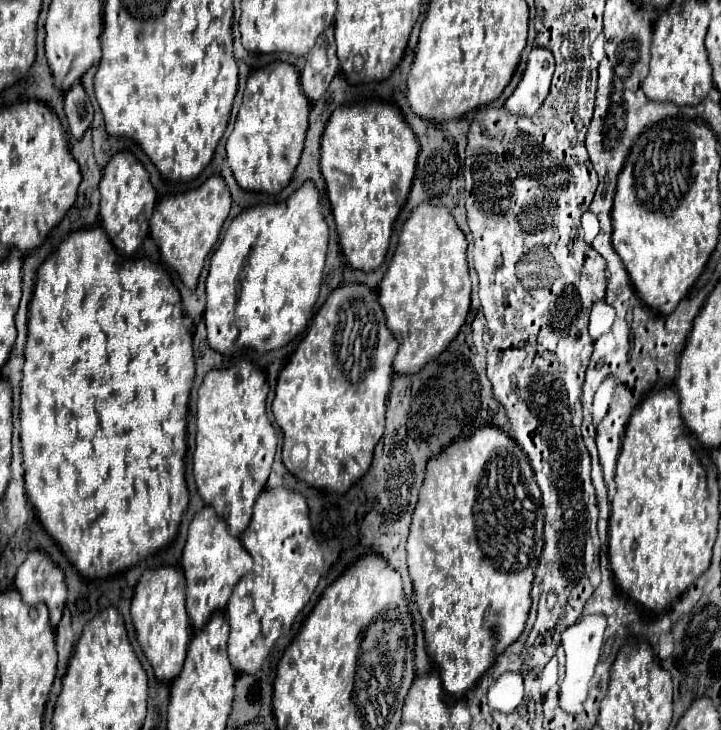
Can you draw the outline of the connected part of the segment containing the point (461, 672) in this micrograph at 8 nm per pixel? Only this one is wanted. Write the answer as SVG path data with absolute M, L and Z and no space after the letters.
M484 423L468 439L464 439L464 441L456 439L444 451L440 451L432 459L428 459L426 477L424 477L424 483L422 483L422 489L420 489L416 509L412 513L412 527L410 527L410 537L408 537L408 543L406 543L406 555L408 555L410 579L414 583L414 597L416 597L416 603L418 603L420 615L422 615L422 623L424 623L422 627L424 627L424 637L426 637L426 649L428 649L430 659L438 667L444 691L448 691L452 695L452 699L464 697L466 691L472 685L476 685L476 681L482 677L482 673L496 661L496 657L510 643L514 643L520 637L524 623L526 623L526 617L528 617L528 609L530 609L530 587L532 587L532 579L534 579L534 569L540 561L540 553L542 553L542 547L544 547L542 527L544 527L542 497L540 497L540 489L536 485L536 479L534 479L530 459L518 447L518 443L496 423Z

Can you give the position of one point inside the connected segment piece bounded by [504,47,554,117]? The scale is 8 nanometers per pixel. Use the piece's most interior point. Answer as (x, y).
(535, 83)

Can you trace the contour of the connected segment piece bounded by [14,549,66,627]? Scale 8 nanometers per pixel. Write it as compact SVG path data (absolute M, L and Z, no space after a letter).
M36 549L26 555L26 561L16 573L14 585L18 587L26 605L46 603L50 623L56 627L66 603L66 581L64 571L50 559L46 551Z

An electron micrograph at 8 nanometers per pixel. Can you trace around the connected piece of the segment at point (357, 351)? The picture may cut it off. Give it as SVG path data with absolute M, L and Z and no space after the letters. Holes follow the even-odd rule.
M342 283L334 289L326 303L316 313L298 349L280 371L272 413L284 433L282 461L286 469L312 487L322 487L334 493L348 491L370 467L376 443L384 433L384 411L390 381L394 377L394 355L398 341L386 327L386 315L378 301L376 291L362 283ZM294 445L306 445L308 457L302 467L294 467L290 453Z

